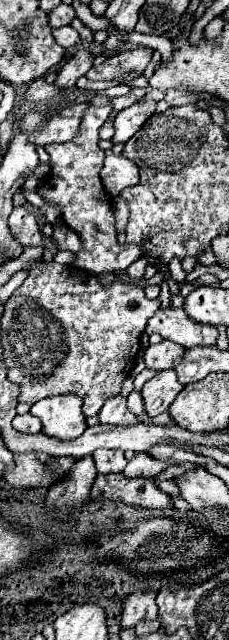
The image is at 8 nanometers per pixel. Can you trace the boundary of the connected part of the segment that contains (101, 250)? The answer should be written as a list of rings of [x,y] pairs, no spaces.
[[[108,102],[106,106],[88,104],[82,116],[82,122],[78,126],[78,134],[70,142],[46,144],[44,150],[50,154],[52,172],[44,186],[36,186],[36,192],[50,206],[58,208],[66,226],[80,236],[82,250],[74,254],[74,266],[90,274],[124,272],[132,262],[146,256],[142,248],[138,248],[138,244],[118,244],[112,200],[108,198],[100,180],[100,170],[106,156],[104,156],[104,150],[98,146],[98,140],[100,140],[98,130],[108,120],[110,112],[112,112],[112,102]]]

